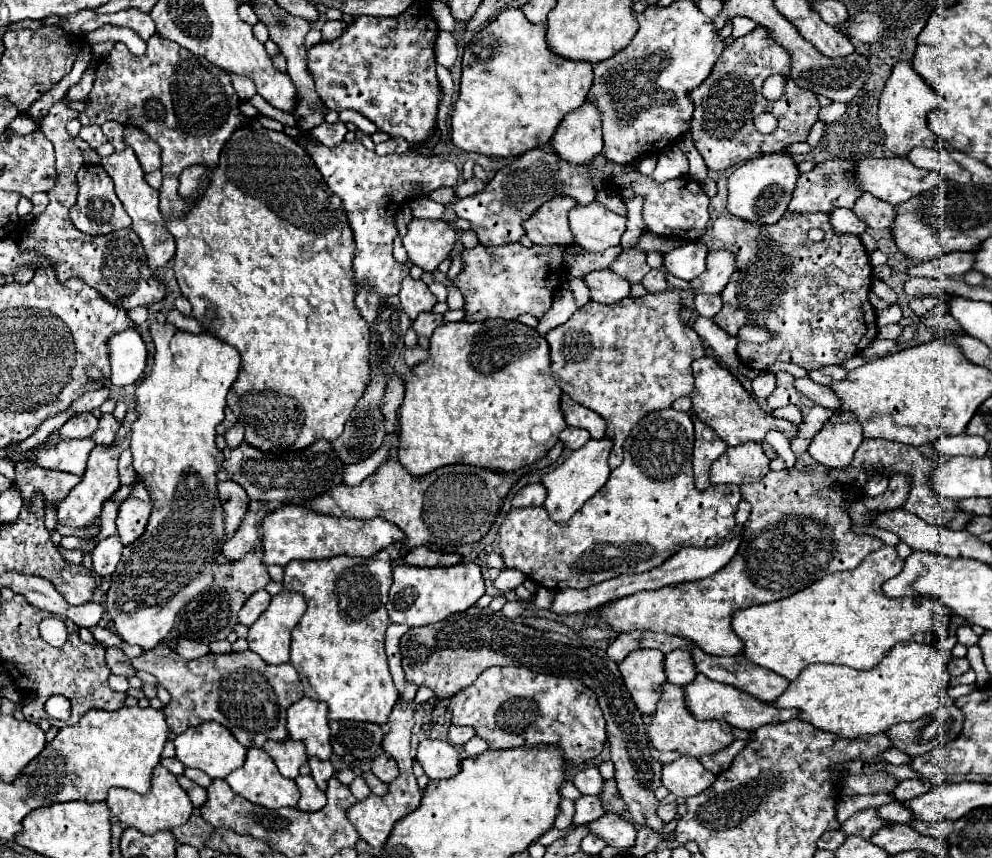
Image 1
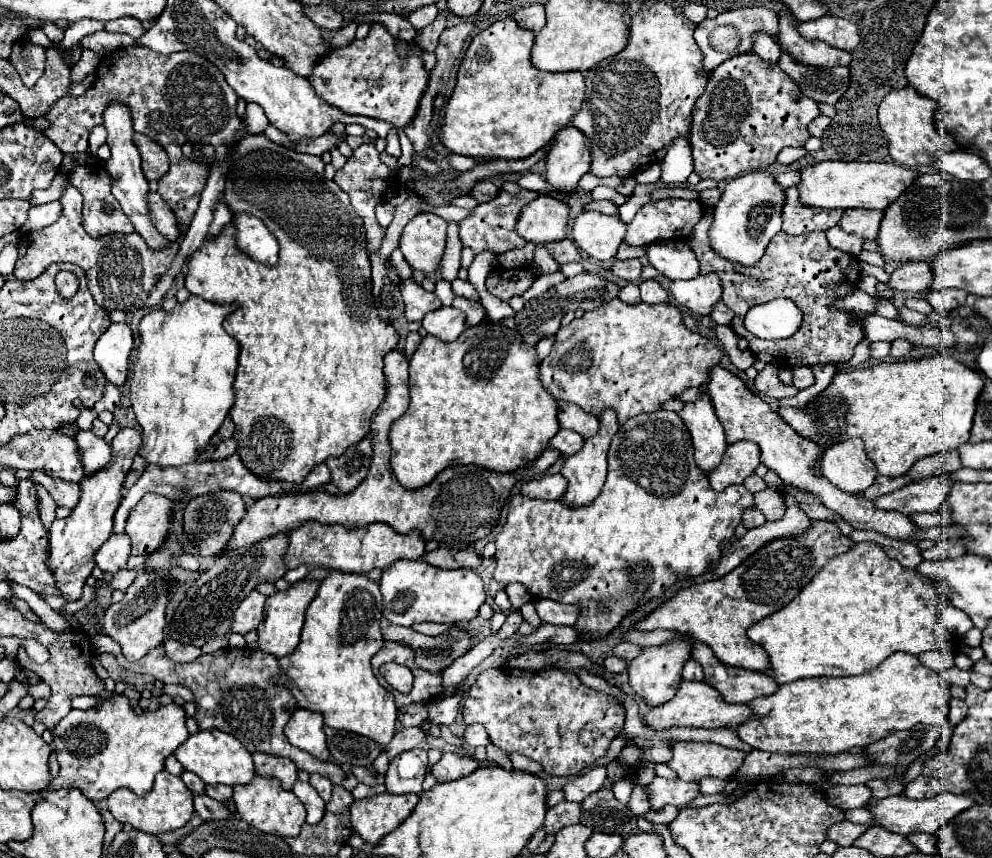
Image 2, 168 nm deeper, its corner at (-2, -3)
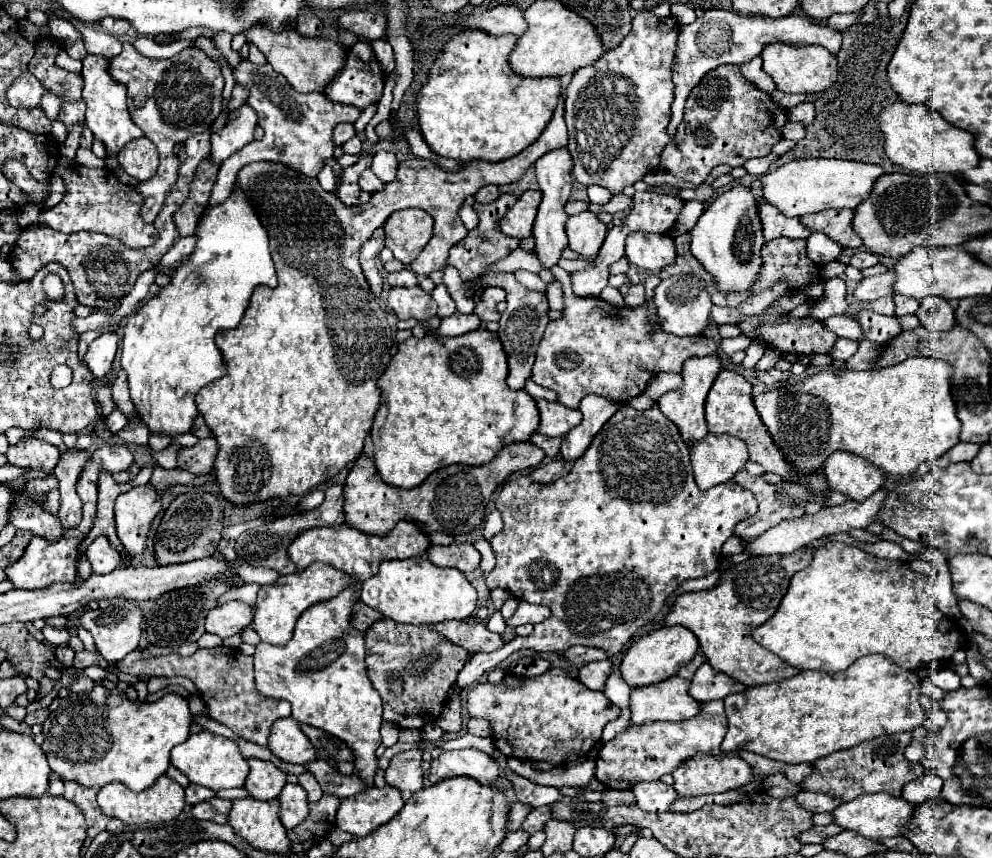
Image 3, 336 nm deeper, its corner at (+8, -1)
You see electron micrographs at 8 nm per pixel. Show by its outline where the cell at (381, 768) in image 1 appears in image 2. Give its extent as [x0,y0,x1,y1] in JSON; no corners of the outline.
[385,748,427,794]

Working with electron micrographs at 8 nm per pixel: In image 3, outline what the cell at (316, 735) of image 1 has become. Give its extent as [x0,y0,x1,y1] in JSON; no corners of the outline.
[269,716,315,764]

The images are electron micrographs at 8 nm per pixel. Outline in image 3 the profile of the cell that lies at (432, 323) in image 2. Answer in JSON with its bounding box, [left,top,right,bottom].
[433,314,481,336]

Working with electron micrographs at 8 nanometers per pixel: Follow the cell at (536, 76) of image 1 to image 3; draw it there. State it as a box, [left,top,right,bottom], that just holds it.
[417,30,561,162]

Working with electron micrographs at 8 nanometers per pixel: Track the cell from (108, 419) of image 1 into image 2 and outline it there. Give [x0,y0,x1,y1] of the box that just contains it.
[75,432,111,476]

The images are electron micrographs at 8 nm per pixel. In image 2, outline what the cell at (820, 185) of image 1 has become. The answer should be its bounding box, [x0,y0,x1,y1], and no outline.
[783,186,841,236]

